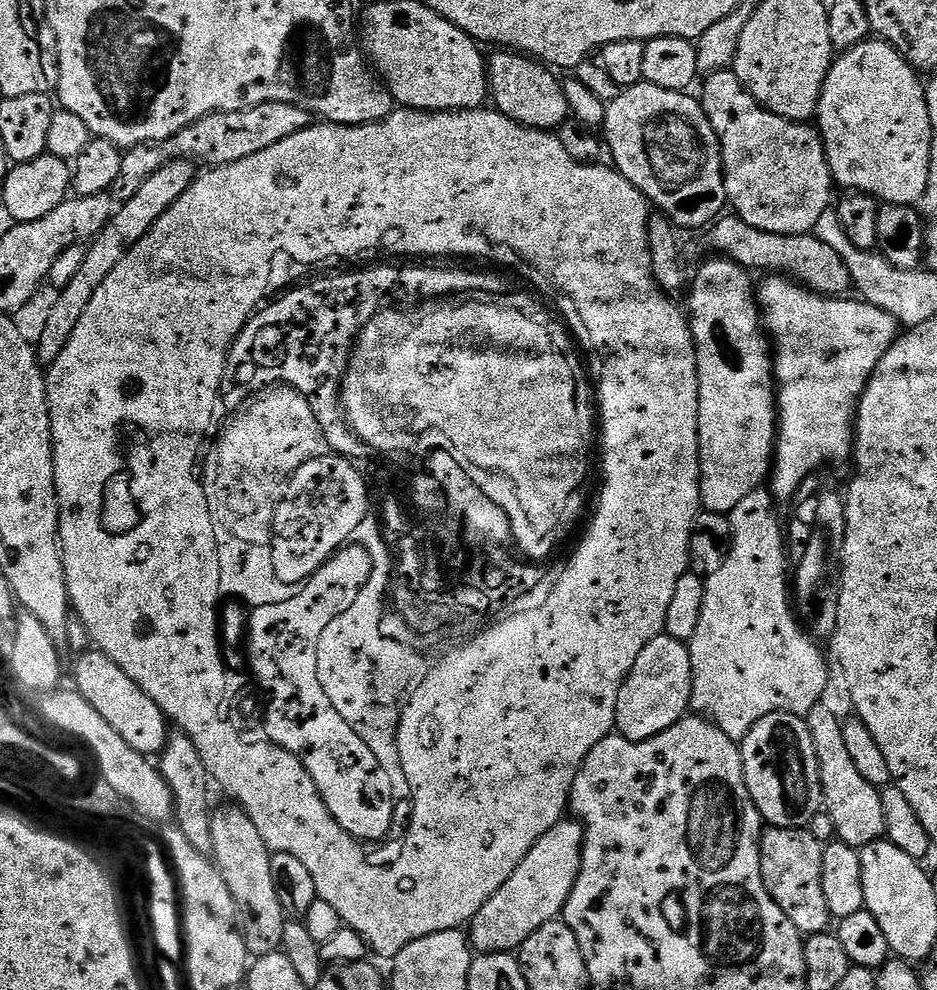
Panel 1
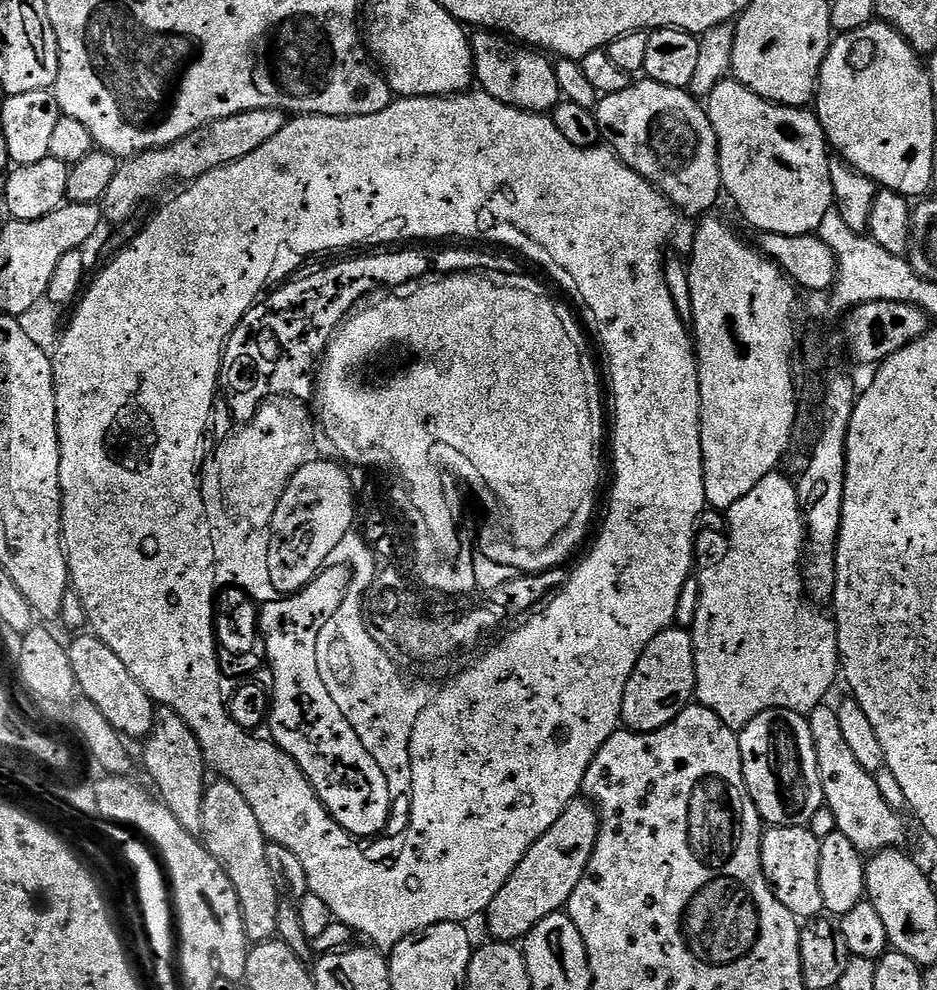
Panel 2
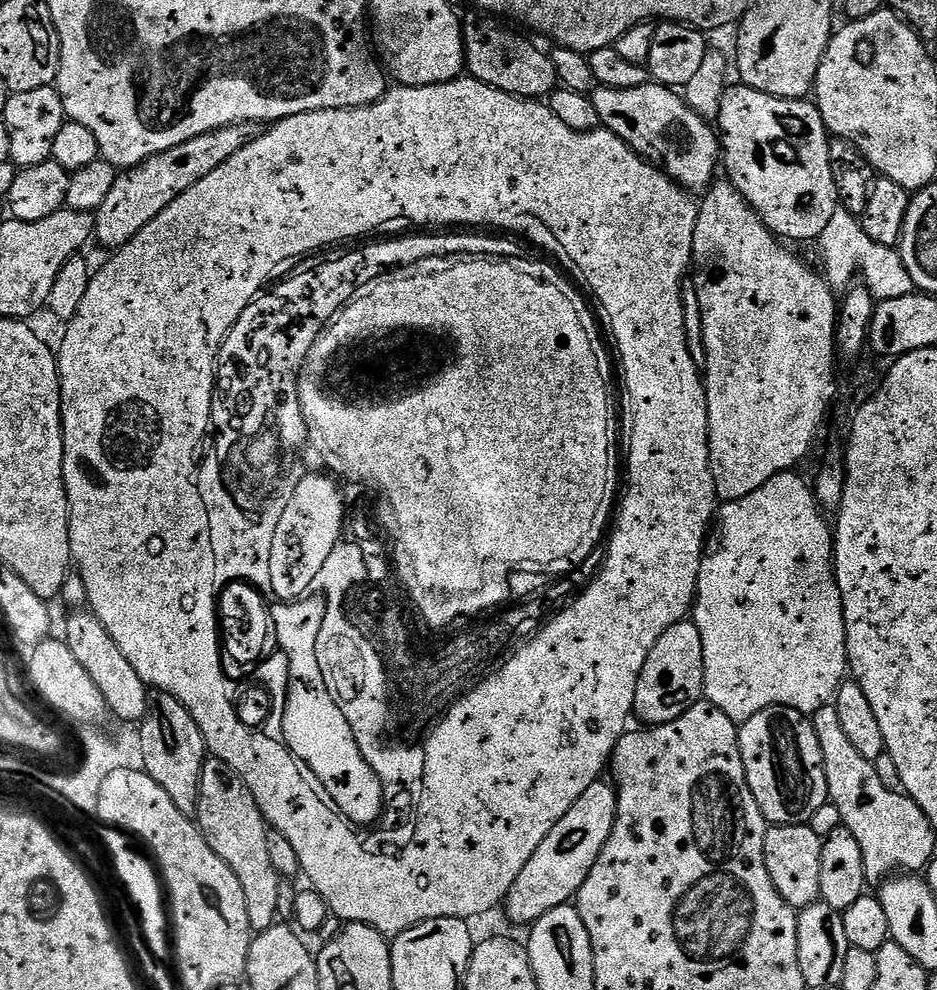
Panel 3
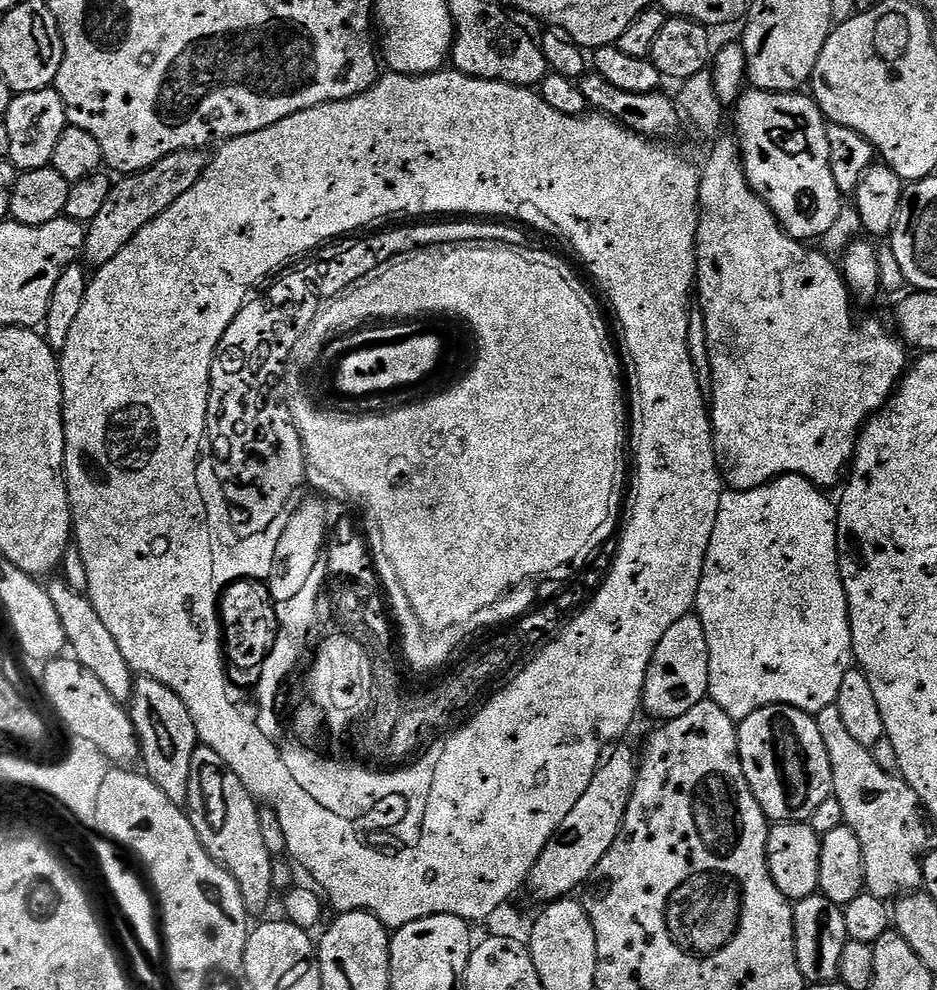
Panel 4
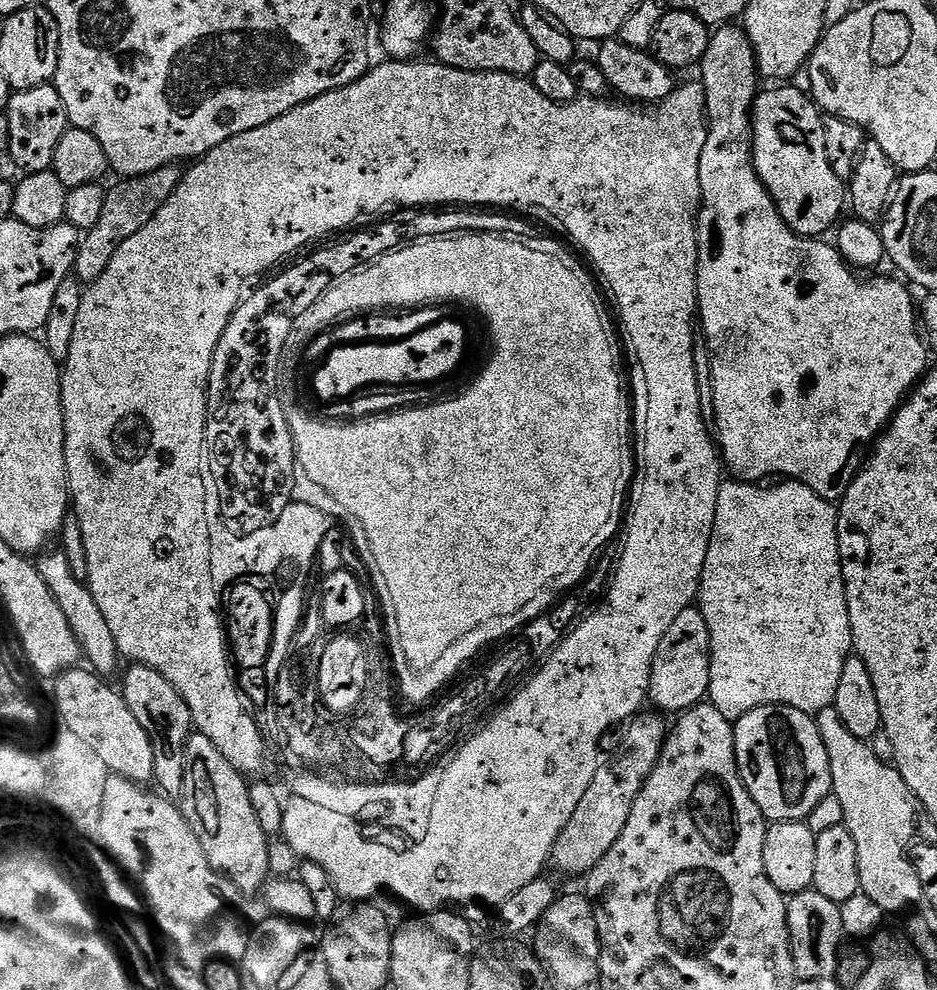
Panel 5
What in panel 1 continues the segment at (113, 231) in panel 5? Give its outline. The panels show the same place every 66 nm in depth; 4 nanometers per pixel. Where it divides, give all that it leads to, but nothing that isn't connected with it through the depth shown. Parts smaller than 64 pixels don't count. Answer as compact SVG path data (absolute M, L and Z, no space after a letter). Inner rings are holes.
M262 102L253 108L212 112L198 122L178 130L178 134L166 138L160 144L139 144L127 149L122 158L122 171L118 174L118 182L114 182L110 189L111 195L120 202L134 198L138 186L142 186L142 182L146 182L146 178L150 178L154 170L166 166L166 162L171 160L190 160L201 165L204 163L204 166L242 162L242 158L259 154L266 150L266 146L274 146L277 142L282 142L282 138L291 138L292 135L311 128L313 123L311 112L290 102Z

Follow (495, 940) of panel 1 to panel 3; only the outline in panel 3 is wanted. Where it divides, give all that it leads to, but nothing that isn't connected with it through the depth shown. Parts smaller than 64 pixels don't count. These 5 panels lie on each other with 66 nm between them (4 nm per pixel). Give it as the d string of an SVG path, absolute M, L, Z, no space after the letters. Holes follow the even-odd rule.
M601 778L592 783L590 790L566 810L554 830L542 838L542 846L534 850L534 858L522 866L522 874L518 874L506 901L508 916L514 923L531 926L550 910L569 903L580 891L582 882L586 882L590 870L594 870L594 862L598 862L598 854L606 846L616 821L617 789L613 785L611 788L606 780Z

